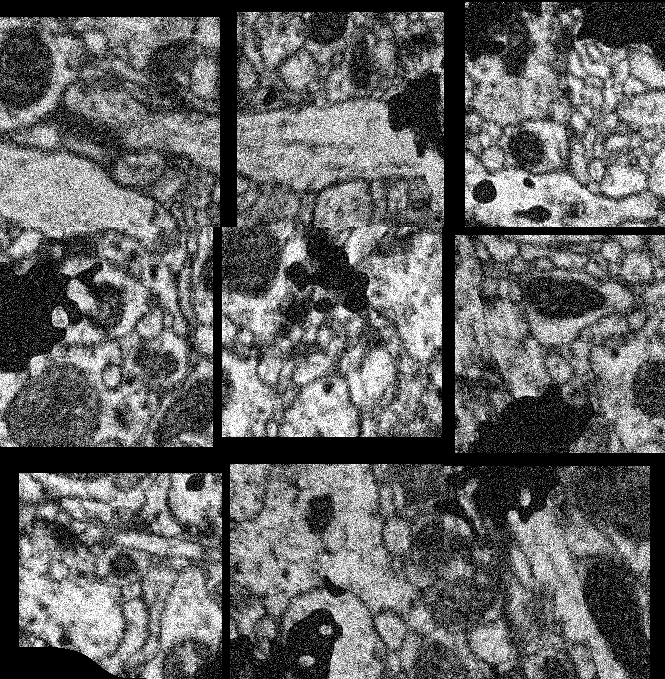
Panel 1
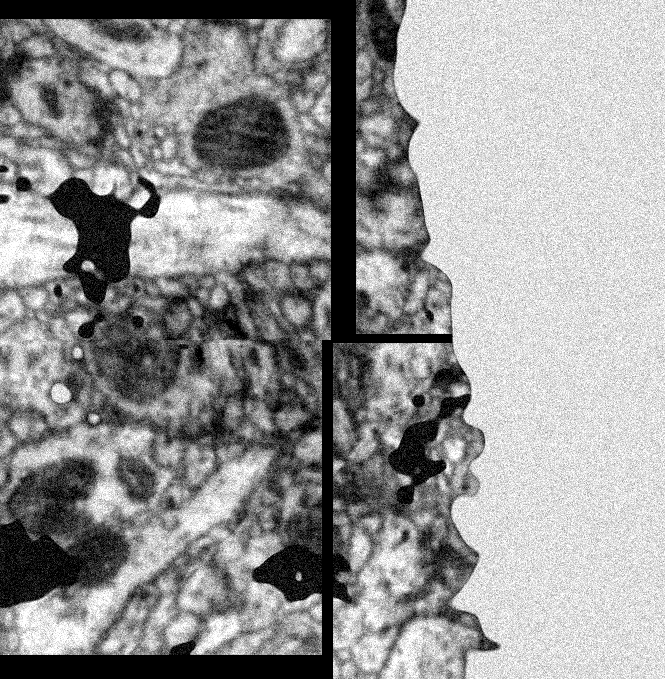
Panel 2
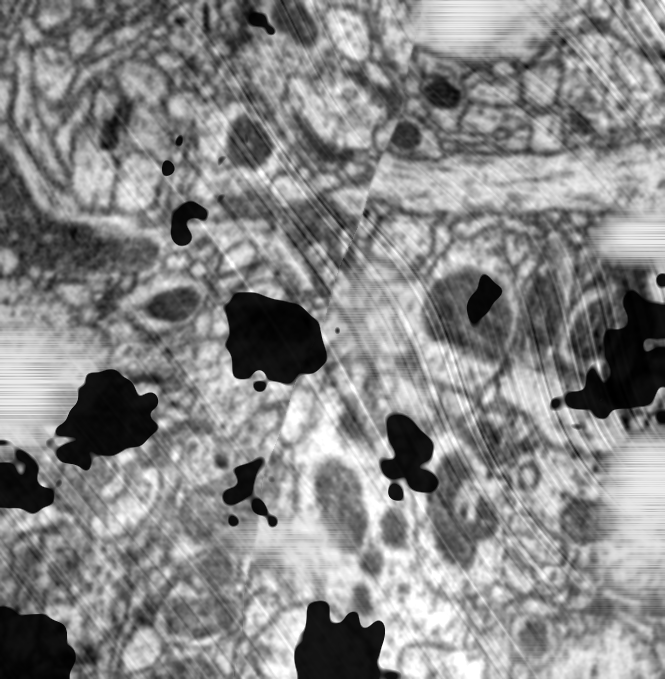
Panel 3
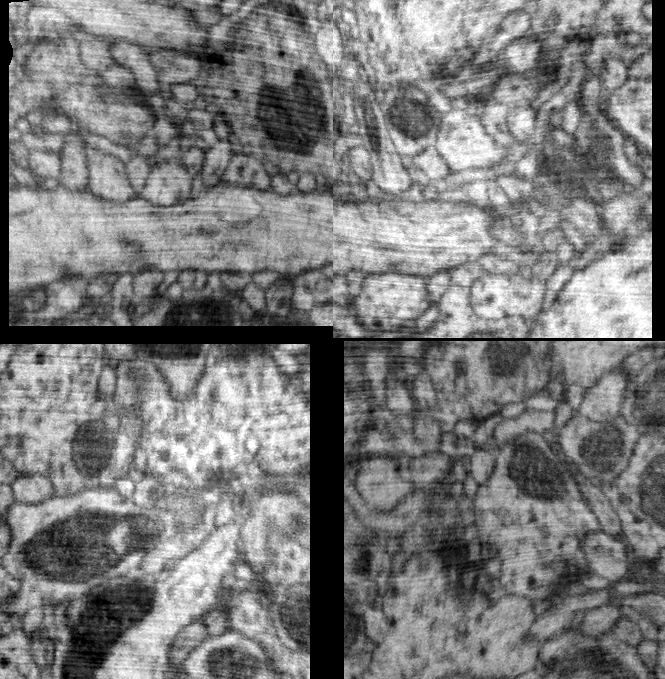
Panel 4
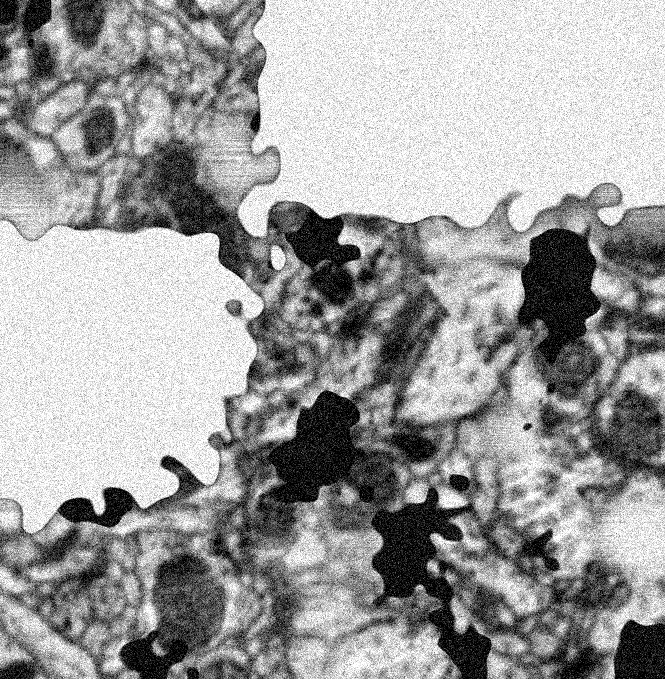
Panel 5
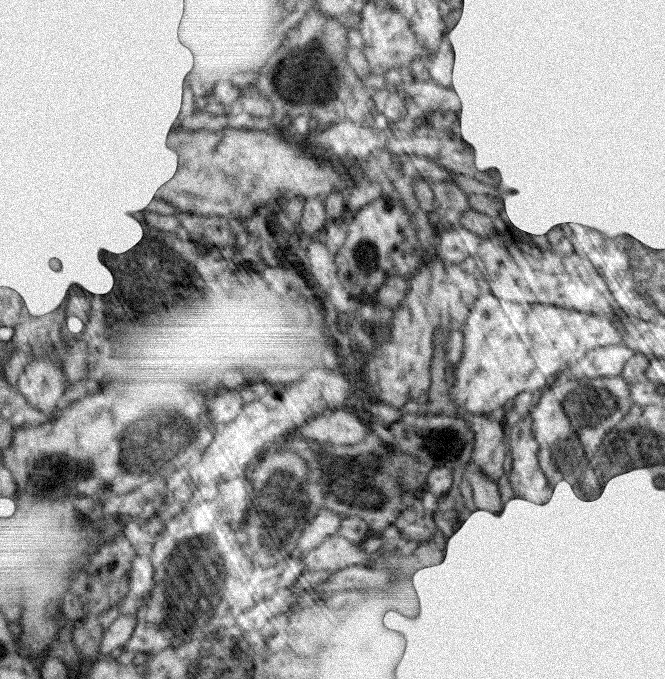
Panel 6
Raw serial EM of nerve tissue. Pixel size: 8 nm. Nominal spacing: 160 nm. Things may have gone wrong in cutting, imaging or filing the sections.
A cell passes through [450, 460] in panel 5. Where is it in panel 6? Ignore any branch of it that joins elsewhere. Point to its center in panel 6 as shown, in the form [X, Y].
[486, 492]

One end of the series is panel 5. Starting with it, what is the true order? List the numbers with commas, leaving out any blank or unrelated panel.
5, 6, 2, 4, 1, 3

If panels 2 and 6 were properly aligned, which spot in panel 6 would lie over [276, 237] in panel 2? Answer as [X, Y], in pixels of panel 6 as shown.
[325, 188]

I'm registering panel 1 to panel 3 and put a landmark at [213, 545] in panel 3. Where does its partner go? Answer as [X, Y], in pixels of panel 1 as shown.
[442, 522]

